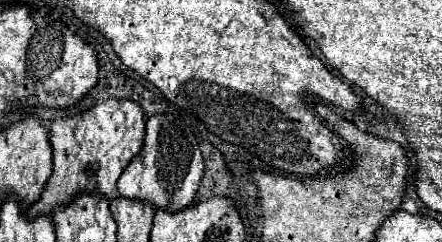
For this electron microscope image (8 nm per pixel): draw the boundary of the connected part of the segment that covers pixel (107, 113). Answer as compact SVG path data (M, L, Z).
M104 100L76 116L52 120L50 144L54 150L52 176L40 200L28 206L26 212L32 212L28 214L30 218L50 214L54 206L68 202L78 192L98 192L112 200L118 194L116 182L120 174L144 144L144 112L134 100Z

